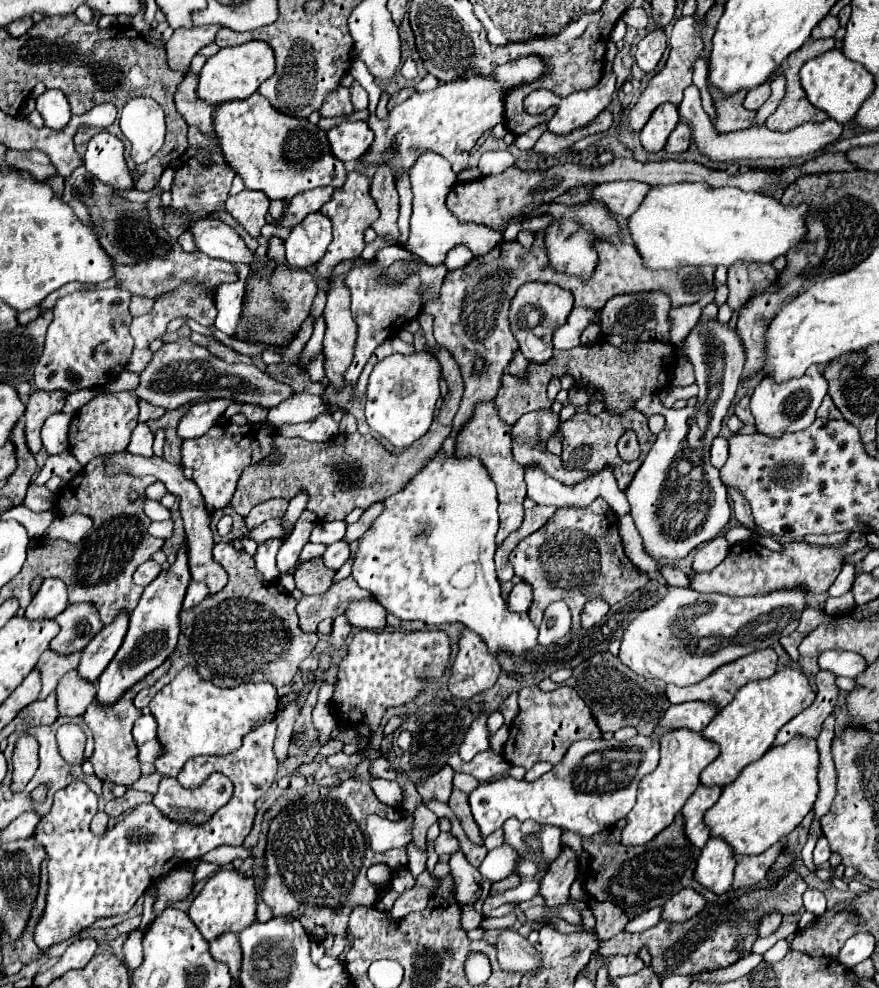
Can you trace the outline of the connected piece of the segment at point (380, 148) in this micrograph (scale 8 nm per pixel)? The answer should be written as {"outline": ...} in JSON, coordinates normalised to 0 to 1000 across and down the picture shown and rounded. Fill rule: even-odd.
{"outline":[[[611,55],[593,57],[588,61],[581,61],[572,67],[565,67],[561,75],[556,77],[536,77],[529,81],[518,81],[518,83],[506,83],[499,85],[495,91],[488,93],[474,93],[468,99],[463,99],[458,105],[449,107],[438,121],[431,121],[428,117],[428,98],[430,98],[431,87],[424,76],[418,71],[418,67],[404,59],[397,75],[418,91],[420,98],[420,130],[427,136],[427,144],[422,148],[420,164],[443,164],[447,170],[447,176],[454,170],[465,172],[468,166],[472,164],[472,158],[477,152],[493,152],[509,160],[515,168],[515,174],[522,178],[524,174],[531,172],[534,166],[534,152],[538,146],[549,138],[552,132],[559,132],[563,126],[572,123],[575,119],[575,97],[593,87],[593,85],[604,85],[620,77],[625,67],[620,61]],[[443,148],[452,148],[456,158],[452,164],[447,164],[438,152]]]}

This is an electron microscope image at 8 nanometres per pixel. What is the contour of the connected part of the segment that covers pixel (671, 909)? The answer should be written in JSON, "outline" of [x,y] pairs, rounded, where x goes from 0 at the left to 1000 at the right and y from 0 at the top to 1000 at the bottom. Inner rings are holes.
{"outline":[[[779,899],[763,907],[754,915],[754,931],[759,933],[777,933],[795,925],[804,917],[804,911],[800,905],[795,905],[788,899]]]}

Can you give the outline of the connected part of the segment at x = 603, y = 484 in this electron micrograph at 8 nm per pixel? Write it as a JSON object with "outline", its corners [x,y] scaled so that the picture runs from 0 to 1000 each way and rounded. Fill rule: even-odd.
{"outline":[[[600,474],[597,476],[597,488],[600,488],[600,502],[609,508],[609,510],[620,510],[620,512],[634,512],[634,514],[663,514],[663,512],[670,512],[677,504],[686,504],[695,516],[702,520],[702,522],[709,522],[716,518],[716,510],[713,510],[713,504],[709,500],[709,496],[704,496],[702,492],[702,486],[697,482],[697,474],[686,474],[684,478],[677,478],[672,482],[668,482],[666,486],[656,488],[656,490],[638,490],[634,486],[629,486],[627,482],[622,482],[618,476],[613,474]]]}

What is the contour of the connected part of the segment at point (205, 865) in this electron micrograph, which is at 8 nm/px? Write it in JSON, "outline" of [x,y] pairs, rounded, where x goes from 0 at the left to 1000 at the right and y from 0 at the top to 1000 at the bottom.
{"outline":[[[229,871],[222,879],[222,895],[226,892],[237,889],[249,879],[246,874]]]}

